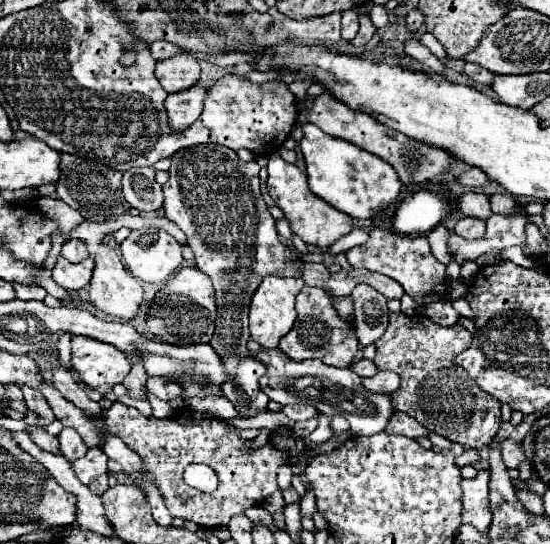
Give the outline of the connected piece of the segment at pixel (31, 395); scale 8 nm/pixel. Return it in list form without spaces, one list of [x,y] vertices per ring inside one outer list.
[[[25,384],[21,386],[21,390],[23,390],[23,396],[25,396],[27,408],[39,414],[39,418],[41,418],[41,420],[39,420],[39,424],[41,424],[41,426],[51,424],[51,422],[55,420],[55,416],[53,416],[53,412],[51,412],[51,408],[49,408],[47,400],[43,398],[43,394],[41,394],[39,390],[35,390],[33,386],[25,386]]]

